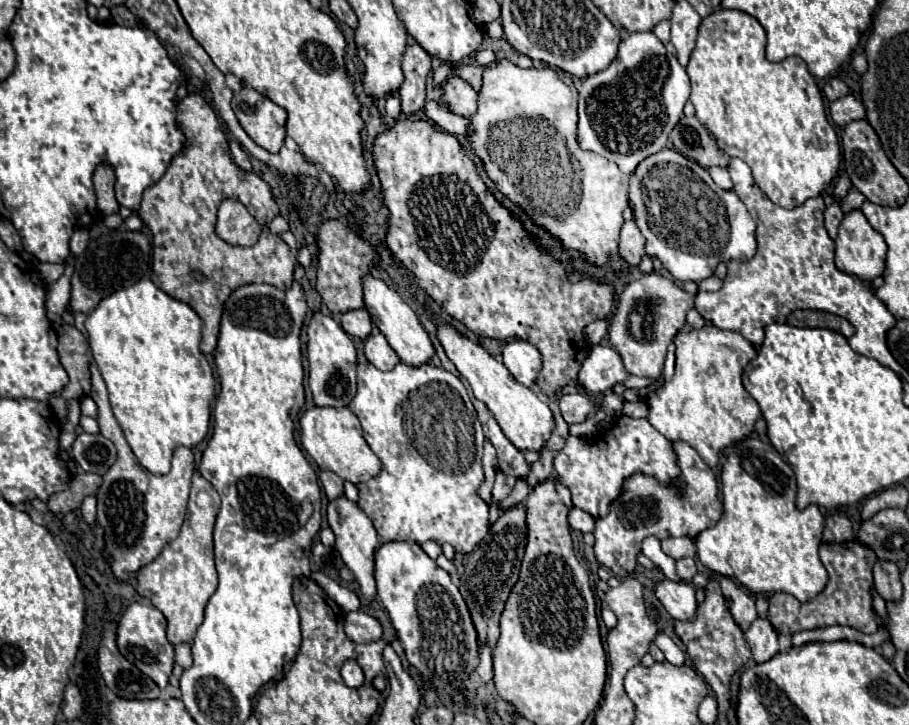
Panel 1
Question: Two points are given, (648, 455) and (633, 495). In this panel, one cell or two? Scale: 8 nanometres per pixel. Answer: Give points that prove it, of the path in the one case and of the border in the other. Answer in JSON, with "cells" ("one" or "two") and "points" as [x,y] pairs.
{"cells":"two","points":[[610,510],[610,506],[624,492],[626,480],[633,475],[645,474],[653,476],[656,480],[660,481],[660,484],[666,486]]}

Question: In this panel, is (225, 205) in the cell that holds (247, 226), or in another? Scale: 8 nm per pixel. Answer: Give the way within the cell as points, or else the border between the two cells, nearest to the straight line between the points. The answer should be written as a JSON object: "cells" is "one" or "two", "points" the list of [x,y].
{"cells":"one","points":[[236,214]]}

